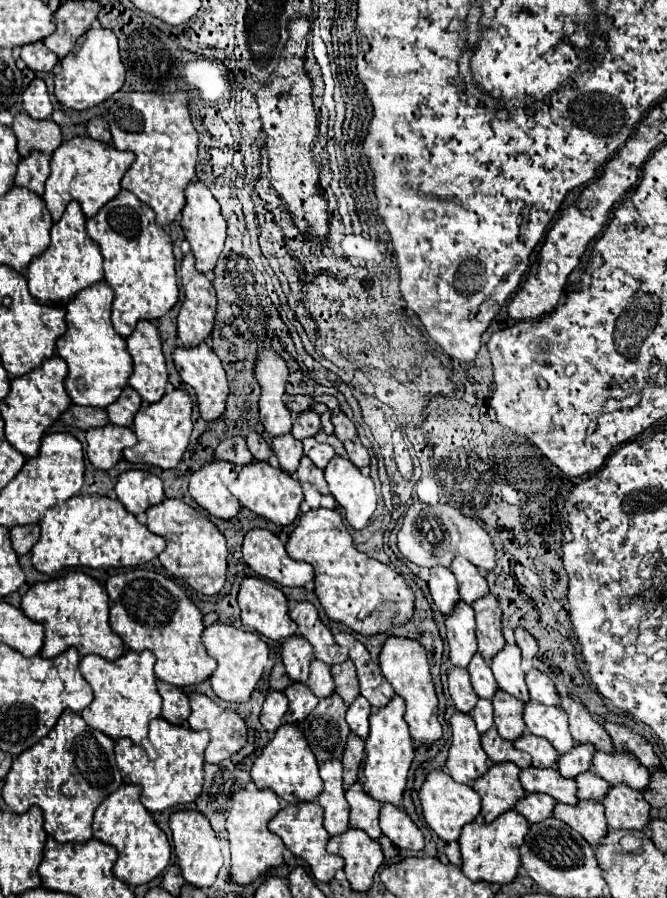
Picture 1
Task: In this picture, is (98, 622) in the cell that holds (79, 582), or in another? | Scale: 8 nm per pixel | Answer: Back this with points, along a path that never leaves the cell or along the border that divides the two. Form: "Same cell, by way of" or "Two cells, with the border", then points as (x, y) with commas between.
Same cell, by way of (96, 598), (101, 616)

